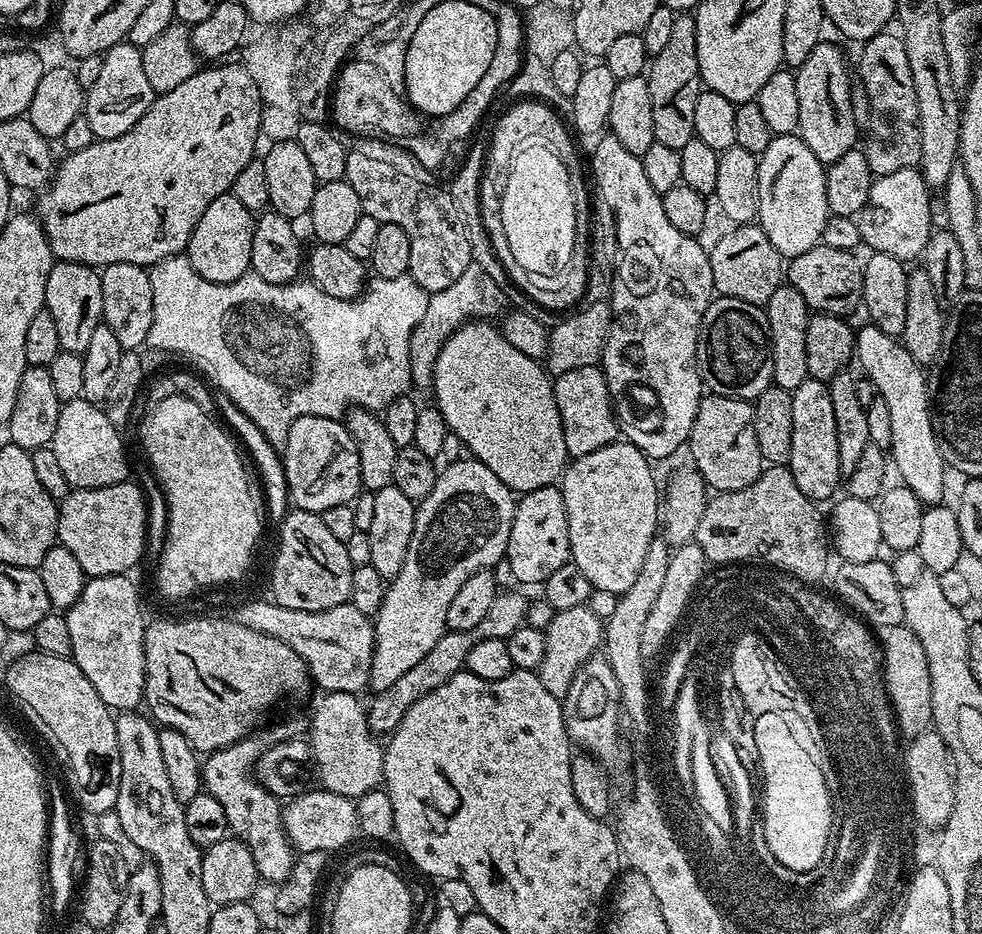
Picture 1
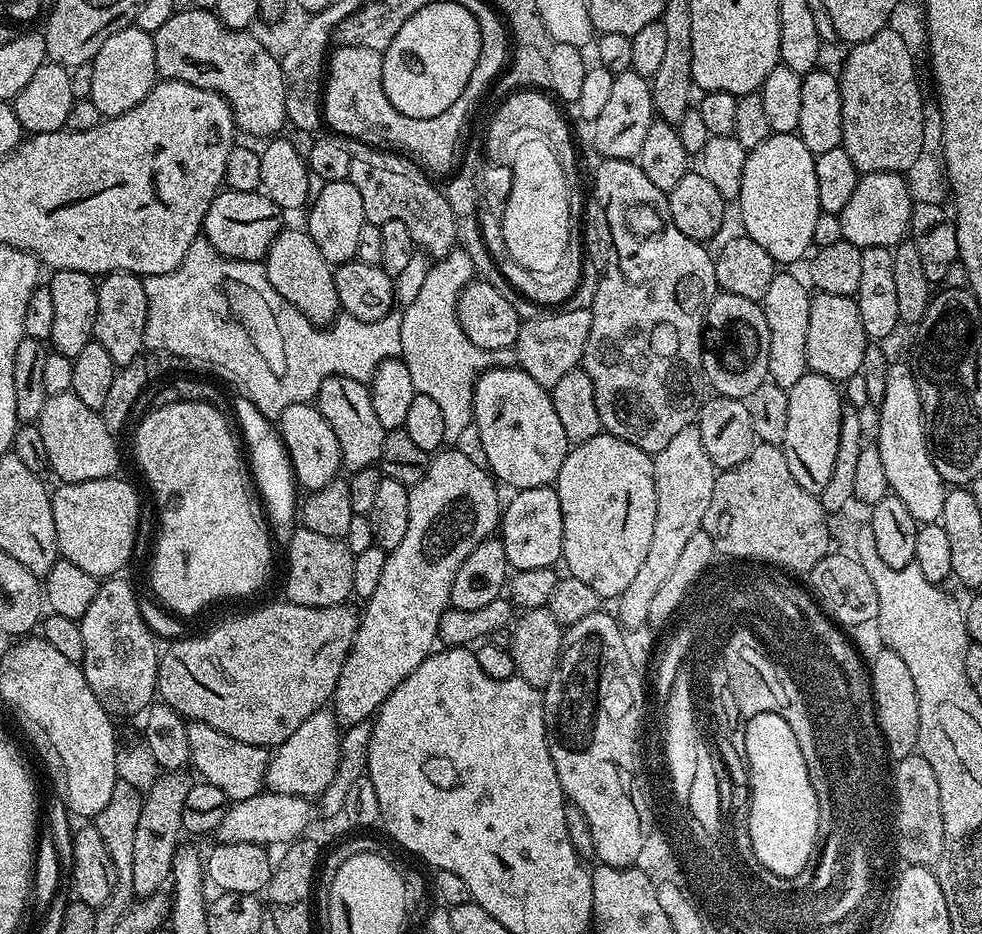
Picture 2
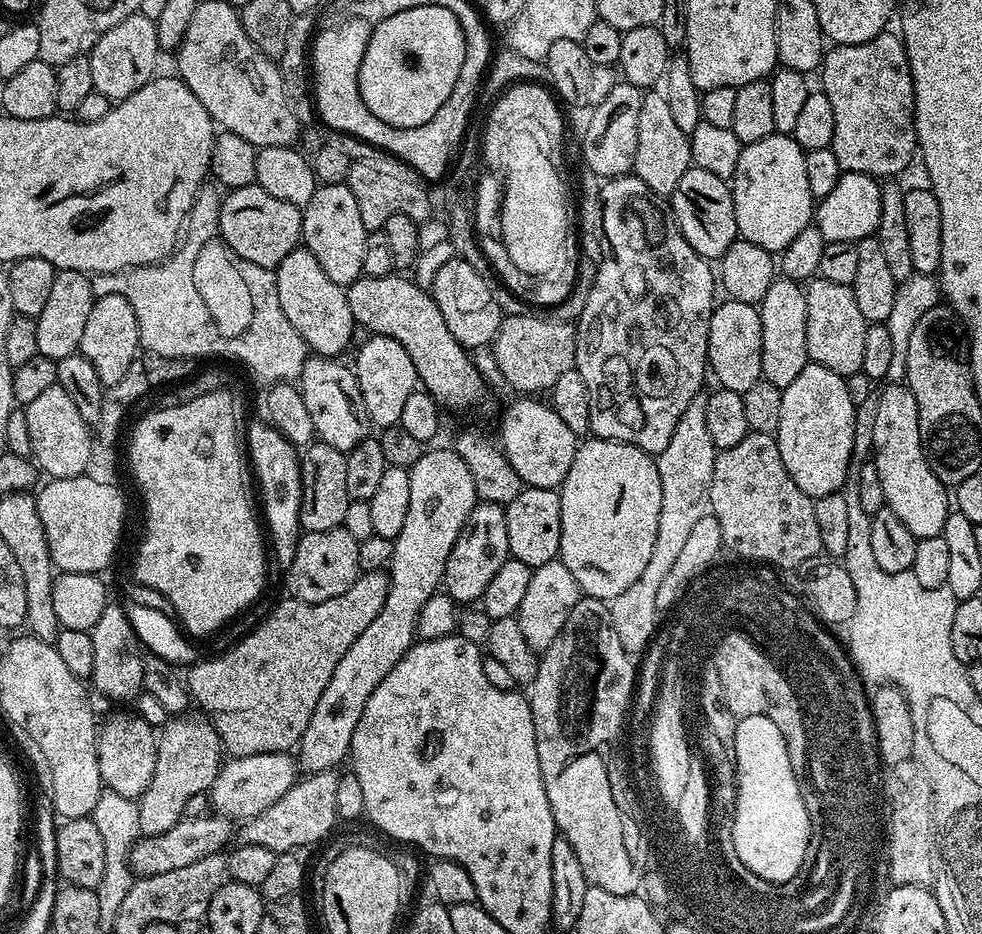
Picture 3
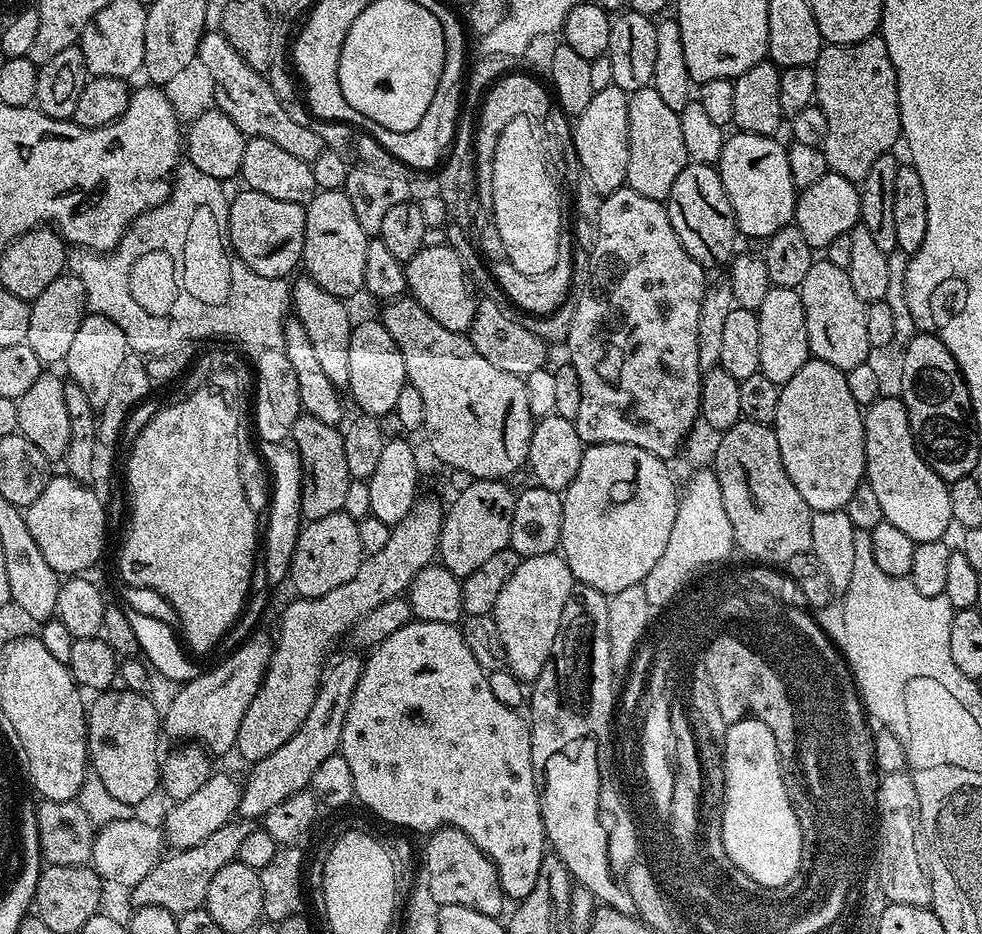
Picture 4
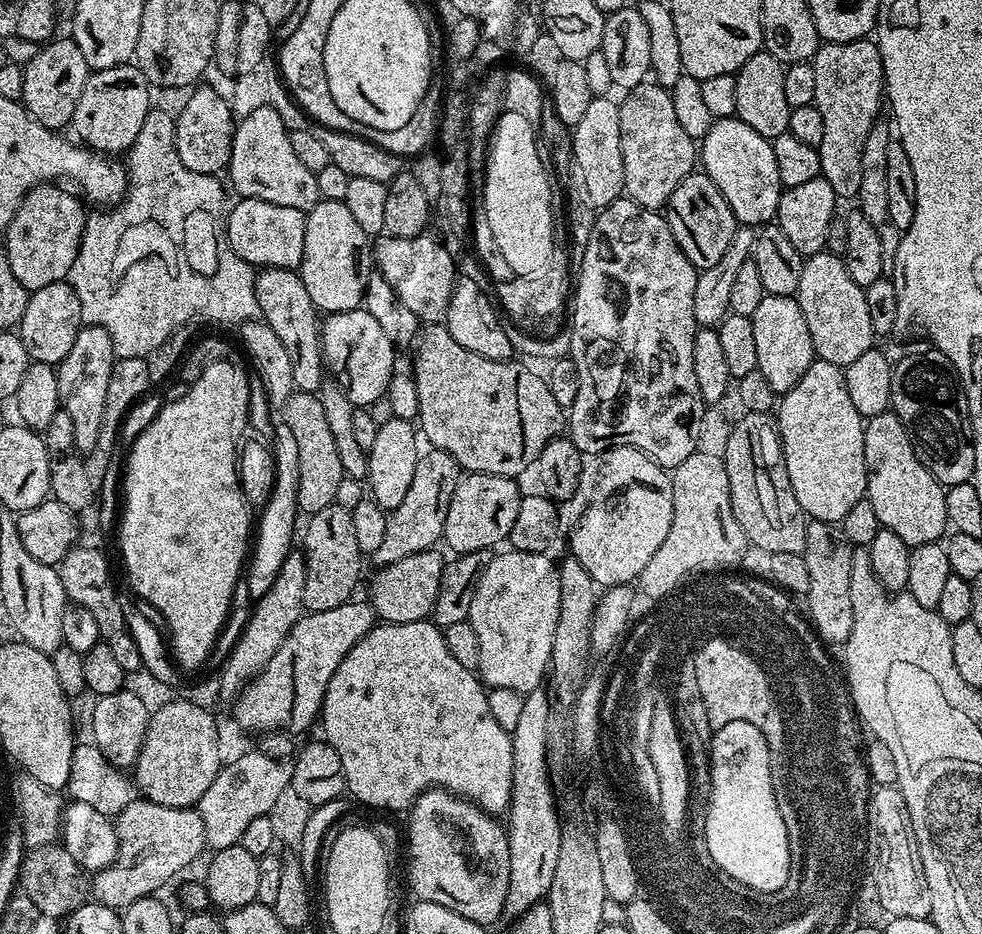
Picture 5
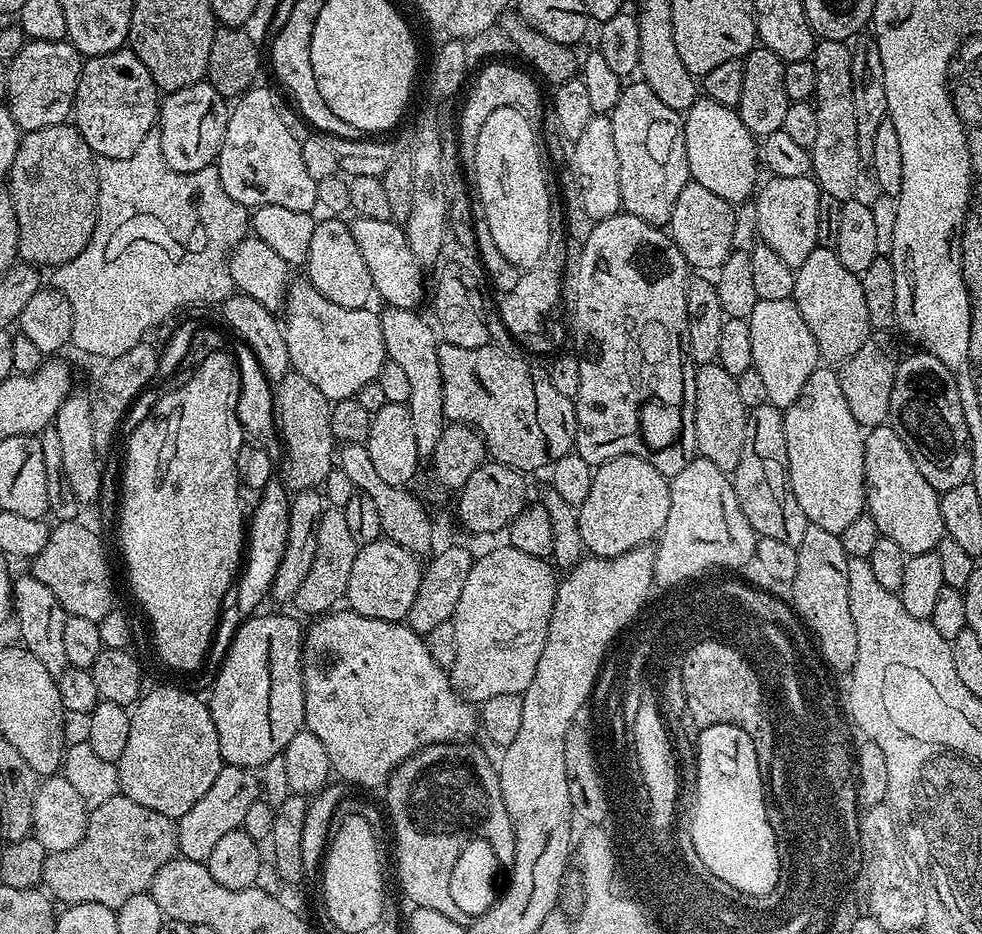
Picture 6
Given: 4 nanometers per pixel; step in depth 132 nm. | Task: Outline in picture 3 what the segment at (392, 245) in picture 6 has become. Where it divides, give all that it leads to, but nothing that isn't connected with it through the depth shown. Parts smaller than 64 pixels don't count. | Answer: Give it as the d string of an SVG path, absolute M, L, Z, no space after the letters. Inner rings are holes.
M459 258L452 259L434 275L430 291L438 310L442 310L442 318L446 318L446 326L450 334L463 348L484 350L491 345L492 339L502 319L502 313L494 297L490 294L490 283L480 273L476 264Z

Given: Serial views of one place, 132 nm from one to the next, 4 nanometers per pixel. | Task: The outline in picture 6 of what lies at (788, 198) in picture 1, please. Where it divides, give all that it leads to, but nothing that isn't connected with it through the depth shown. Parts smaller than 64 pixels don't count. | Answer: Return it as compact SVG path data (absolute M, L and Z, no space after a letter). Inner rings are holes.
M698 98L688 107L683 122L689 177L730 205L737 206L753 199L758 188L758 140L746 130L739 111L707 98Z

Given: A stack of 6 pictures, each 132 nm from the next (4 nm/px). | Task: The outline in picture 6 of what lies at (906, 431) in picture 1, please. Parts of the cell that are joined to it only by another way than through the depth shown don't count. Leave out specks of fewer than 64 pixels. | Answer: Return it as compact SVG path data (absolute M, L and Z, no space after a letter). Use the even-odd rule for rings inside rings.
M887 423L871 429L864 437L864 487L866 489L866 512L874 518L874 526L878 526L881 536L891 538L908 556L917 556L934 552L940 541L945 539L940 496L922 478L922 470L910 458L910 450L906 450L906 442L898 438L898 434Z

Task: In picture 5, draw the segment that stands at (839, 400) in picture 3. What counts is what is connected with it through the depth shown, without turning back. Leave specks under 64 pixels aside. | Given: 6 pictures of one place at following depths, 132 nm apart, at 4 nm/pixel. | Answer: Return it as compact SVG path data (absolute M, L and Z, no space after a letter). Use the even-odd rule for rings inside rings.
M819 358L813 359L806 374L798 378L790 391L783 393L778 412L779 408L778 427L784 447L786 474L790 474L790 486L794 490L794 498L798 498L798 506L802 506L805 517L813 520L824 520L827 524L844 520L854 502L865 499L868 491L868 471L864 461L866 420L858 414L858 410L854 410L854 402L850 402L844 369Z

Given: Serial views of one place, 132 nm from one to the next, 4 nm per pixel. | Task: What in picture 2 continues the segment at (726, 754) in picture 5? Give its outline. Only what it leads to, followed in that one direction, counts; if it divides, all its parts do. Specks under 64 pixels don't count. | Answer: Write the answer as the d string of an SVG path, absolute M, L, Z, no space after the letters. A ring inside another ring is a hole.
M759 712L750 716L747 727L747 753L750 793L752 792L752 805L748 808L748 832L746 831L750 851L756 855L758 862L762 862L762 866L766 866L769 874L799 877L817 851L822 829L819 824L818 798L814 794L814 787L806 770L806 758L802 758L802 749L798 746L798 738L794 738L790 722L786 722L786 718L776 712Z

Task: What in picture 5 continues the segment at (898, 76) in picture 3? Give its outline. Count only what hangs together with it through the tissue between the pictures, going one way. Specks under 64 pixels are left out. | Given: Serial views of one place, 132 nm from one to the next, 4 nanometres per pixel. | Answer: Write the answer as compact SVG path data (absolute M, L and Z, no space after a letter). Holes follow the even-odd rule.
M865 38L862 40L851 40L850 42L842 42L841 44L830 44L827 42L821 43L820 47L817 48L815 56L812 57L811 61L812 69L814 70L814 79L815 79L815 89L814 89L814 103L816 108L822 114L822 123L823 123L823 133L822 133L822 142L820 143L820 175L823 176L826 182L830 182L830 190L834 190L834 194L837 198L841 201L848 200L851 198L859 197L860 194L860 187L862 186L862 146L866 146L866 138L870 134L870 130L873 128L875 124L881 119L880 116L880 104L882 108L882 101L885 99L886 93L884 90L884 71L882 70L882 58L880 57L880 48L877 46L875 39L872 38Z

